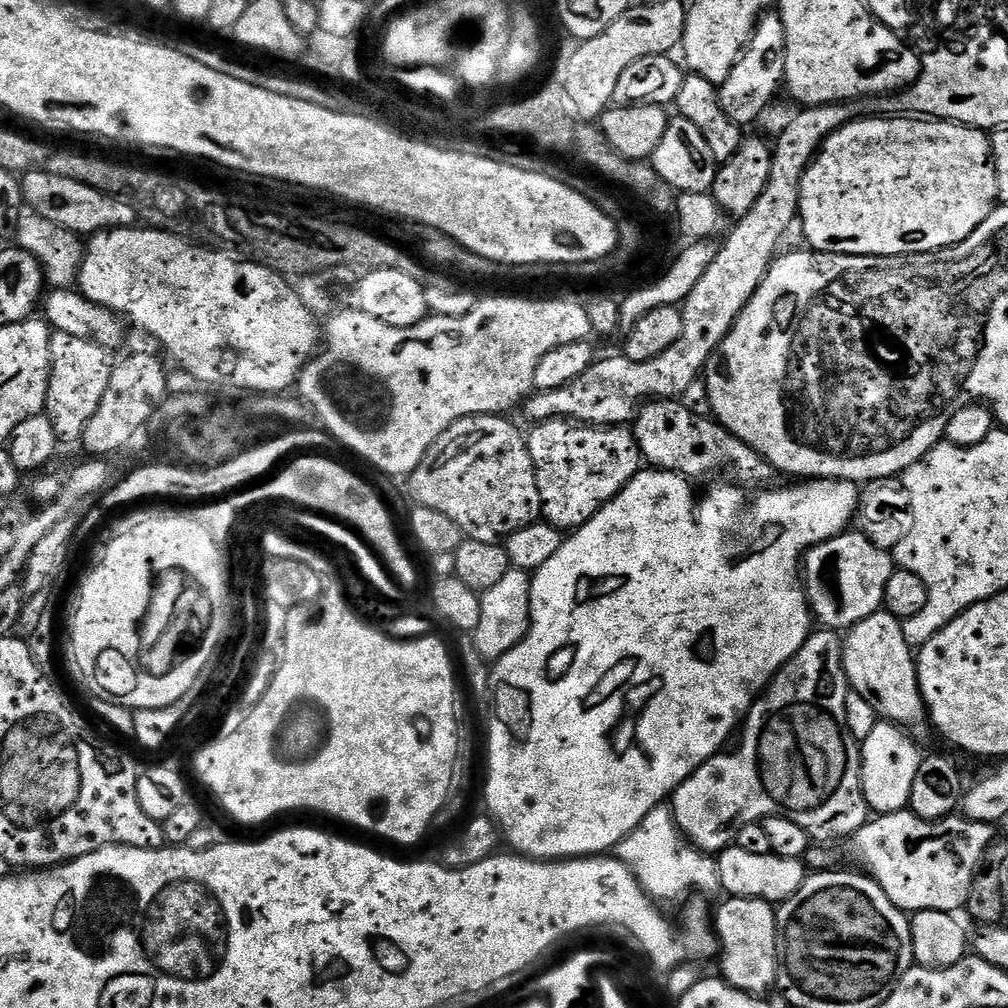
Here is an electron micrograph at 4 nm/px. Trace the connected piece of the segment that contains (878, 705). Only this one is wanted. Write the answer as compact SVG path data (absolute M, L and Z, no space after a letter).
M881 610L870 614L862 622L858 622L849 628L843 637L844 642L844 673L848 679L848 687L851 691L862 694L874 706L877 717L889 724L897 724L907 730L913 737L921 738L930 732L928 707L924 704L922 690L916 673L916 656L914 649L906 642L904 625L897 616L891 616L887 610Z

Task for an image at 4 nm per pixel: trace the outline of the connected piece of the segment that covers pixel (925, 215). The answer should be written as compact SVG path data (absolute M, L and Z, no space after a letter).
M907 115L893 116L891 118L865 118L863 120L853 120L852 123L842 126L834 134L827 136L820 145L820 151L813 158L812 164L806 170L806 174L802 178L802 186L800 187L800 210L798 213L798 224L804 227L804 236L808 239L807 247L813 252L833 252L839 256L913 256L919 252L936 252L940 248L949 248L958 242L962 242L966 238L970 238L970 234L974 234L974 230L978 230L978 226L982 226L982 222L986 222L986 218L997 207L996 199L996 175L994 174L994 166L992 165L992 145L989 137L985 135L979 128L969 128L967 124L953 124L951 120L934 120L931 118L909 118Z

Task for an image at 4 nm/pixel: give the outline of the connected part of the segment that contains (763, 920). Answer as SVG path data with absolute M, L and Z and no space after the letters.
M728 896L725 904L714 916L714 931L718 937L718 948L722 955L719 957L722 978L730 986L750 993L751 996L763 997L777 987L776 975L778 974L778 950L776 949L776 908L758 898L738 898Z

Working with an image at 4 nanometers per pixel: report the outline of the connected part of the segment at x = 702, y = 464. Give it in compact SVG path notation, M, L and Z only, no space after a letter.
M679 399L650 400L641 404L640 411L636 413L634 431L641 457L647 463L649 460L653 469L661 472L673 472L699 482L703 476L724 471L729 481L749 490L763 490L777 483L777 470L766 457L726 430L711 415L699 416L686 410Z

